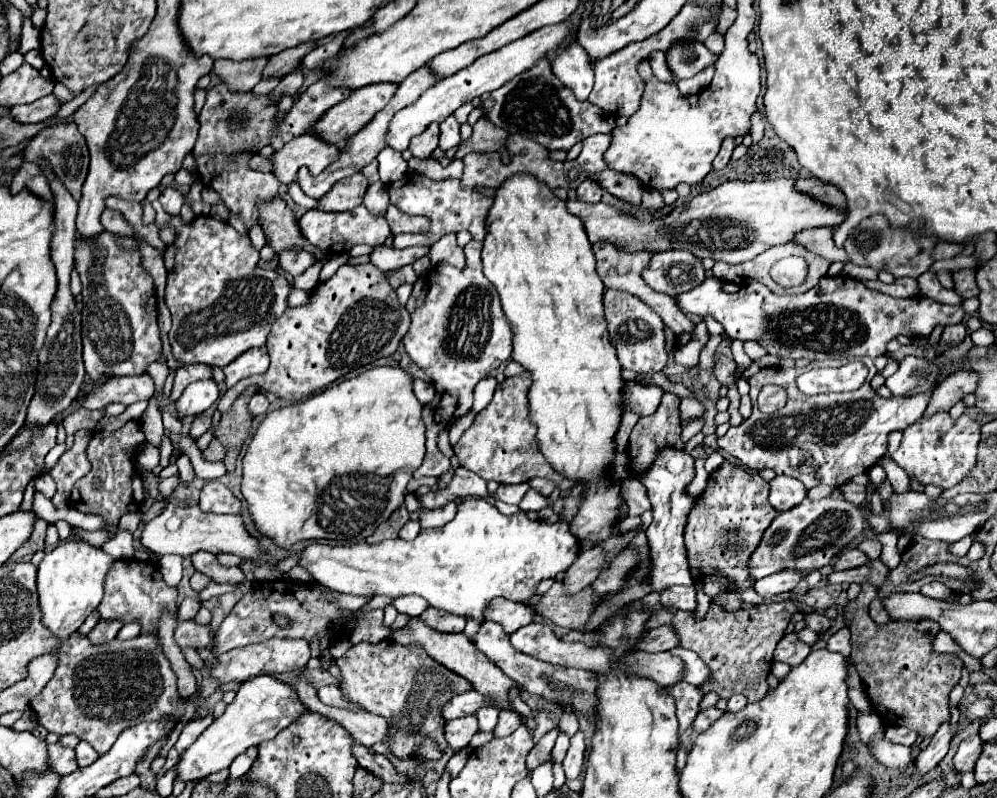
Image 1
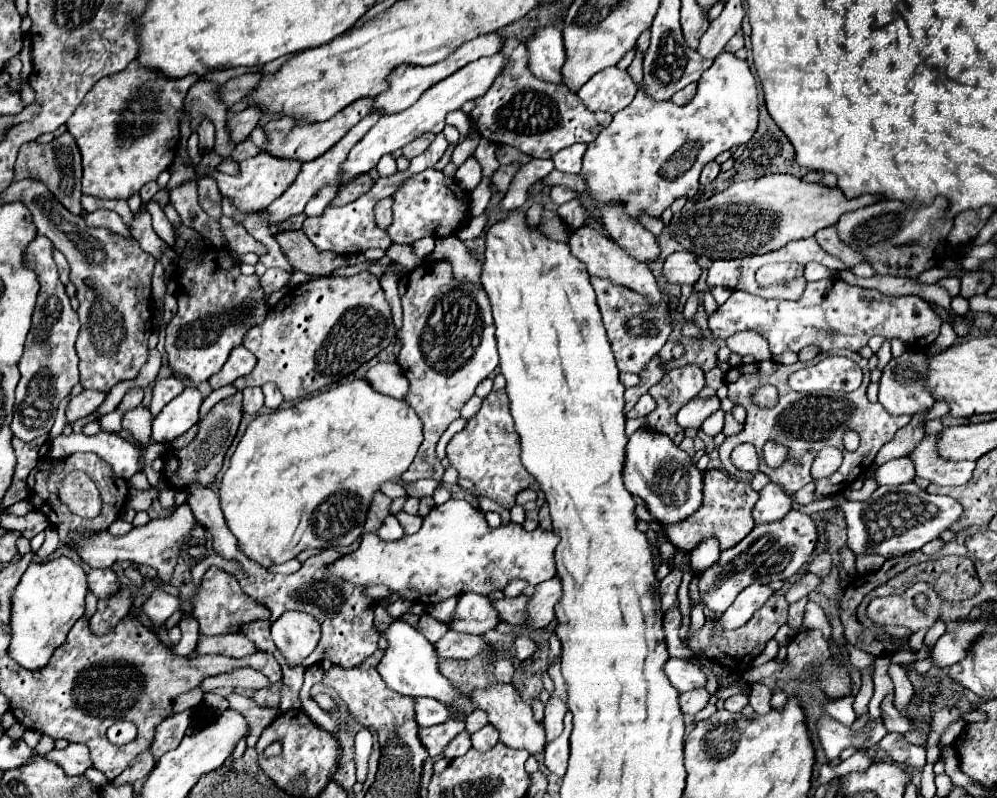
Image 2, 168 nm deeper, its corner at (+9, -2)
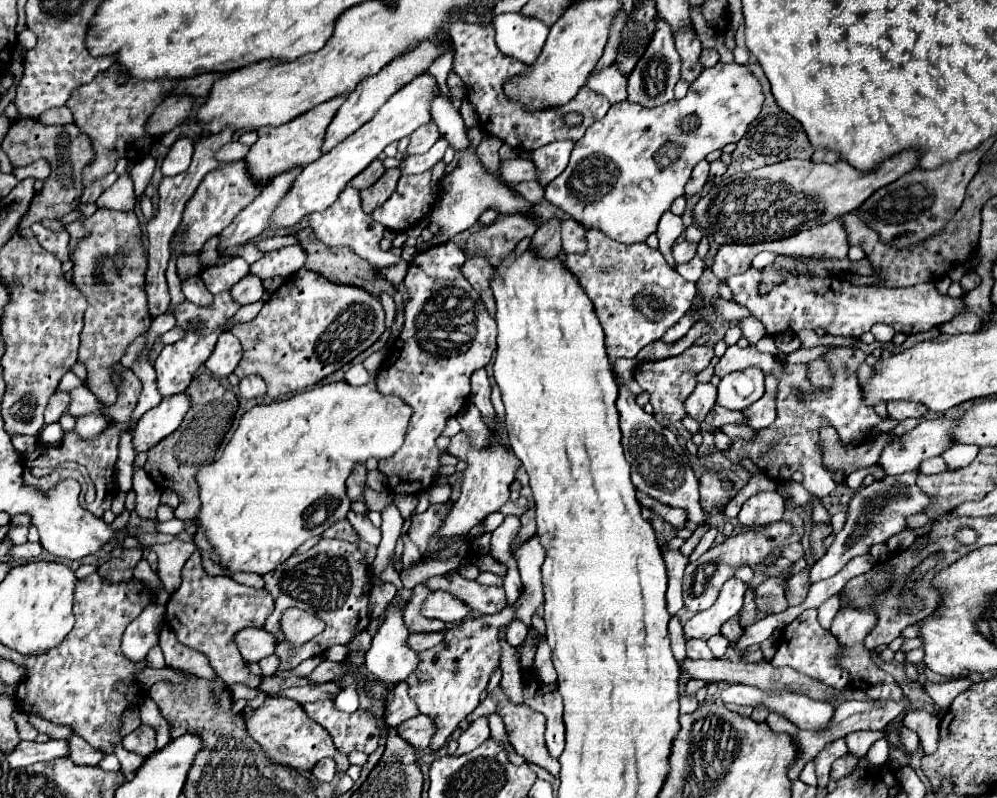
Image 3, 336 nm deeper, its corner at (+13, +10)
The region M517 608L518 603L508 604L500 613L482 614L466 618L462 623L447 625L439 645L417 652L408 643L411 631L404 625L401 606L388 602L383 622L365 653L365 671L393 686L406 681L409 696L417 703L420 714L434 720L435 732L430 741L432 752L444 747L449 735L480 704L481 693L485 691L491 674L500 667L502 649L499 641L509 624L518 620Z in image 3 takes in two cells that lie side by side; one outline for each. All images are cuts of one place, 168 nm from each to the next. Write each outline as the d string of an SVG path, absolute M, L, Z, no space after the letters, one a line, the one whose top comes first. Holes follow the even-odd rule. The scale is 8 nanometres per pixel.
M388 602L385 610L383 622L379 625L377 632L371 640L371 647L365 653L365 671L377 679L384 681L385 684L397 685L401 681L406 681L410 673L417 670L418 662L420 662L420 652L410 648L408 639L411 636L411 631L404 625L402 609L400 605L391 605Z
M518 603L508 604L500 613L482 614L480 617L466 618L462 623L447 625L443 641L437 646L420 652L417 670L414 670L414 673L410 673L406 678L406 684L409 685L409 696L417 703L420 714L425 714L434 720L435 732L430 741L432 752L437 752L444 747L448 742L449 735L480 704L481 693L485 691L491 674L497 667L500 667L502 649L499 641L503 638L503 632L506 631L509 624L518 620L517 608Z

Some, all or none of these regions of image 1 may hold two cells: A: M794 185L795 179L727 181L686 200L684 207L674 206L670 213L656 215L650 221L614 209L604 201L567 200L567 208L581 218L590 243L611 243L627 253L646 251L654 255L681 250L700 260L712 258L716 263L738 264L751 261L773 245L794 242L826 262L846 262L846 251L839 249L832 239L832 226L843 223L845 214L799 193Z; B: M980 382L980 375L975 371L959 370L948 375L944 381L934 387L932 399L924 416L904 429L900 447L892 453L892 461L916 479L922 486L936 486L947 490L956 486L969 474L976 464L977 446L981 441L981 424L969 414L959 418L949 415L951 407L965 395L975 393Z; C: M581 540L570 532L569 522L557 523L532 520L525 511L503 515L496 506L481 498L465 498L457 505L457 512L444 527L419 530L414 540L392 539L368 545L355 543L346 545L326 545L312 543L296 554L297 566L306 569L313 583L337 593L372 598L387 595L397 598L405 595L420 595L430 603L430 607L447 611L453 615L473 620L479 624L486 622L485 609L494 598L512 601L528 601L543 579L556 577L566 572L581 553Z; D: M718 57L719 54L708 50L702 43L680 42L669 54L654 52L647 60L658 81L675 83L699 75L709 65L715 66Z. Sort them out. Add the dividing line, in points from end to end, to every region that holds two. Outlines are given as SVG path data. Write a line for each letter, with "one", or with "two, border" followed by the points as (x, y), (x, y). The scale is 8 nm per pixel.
A: two, border (831, 228), (829, 226), (803, 228), (793, 237), (793, 241)
B: two, border (949, 411), (940, 409), (924, 416)
C: one
D: two, border (666, 55), (665, 58), (668, 66), (677, 79)

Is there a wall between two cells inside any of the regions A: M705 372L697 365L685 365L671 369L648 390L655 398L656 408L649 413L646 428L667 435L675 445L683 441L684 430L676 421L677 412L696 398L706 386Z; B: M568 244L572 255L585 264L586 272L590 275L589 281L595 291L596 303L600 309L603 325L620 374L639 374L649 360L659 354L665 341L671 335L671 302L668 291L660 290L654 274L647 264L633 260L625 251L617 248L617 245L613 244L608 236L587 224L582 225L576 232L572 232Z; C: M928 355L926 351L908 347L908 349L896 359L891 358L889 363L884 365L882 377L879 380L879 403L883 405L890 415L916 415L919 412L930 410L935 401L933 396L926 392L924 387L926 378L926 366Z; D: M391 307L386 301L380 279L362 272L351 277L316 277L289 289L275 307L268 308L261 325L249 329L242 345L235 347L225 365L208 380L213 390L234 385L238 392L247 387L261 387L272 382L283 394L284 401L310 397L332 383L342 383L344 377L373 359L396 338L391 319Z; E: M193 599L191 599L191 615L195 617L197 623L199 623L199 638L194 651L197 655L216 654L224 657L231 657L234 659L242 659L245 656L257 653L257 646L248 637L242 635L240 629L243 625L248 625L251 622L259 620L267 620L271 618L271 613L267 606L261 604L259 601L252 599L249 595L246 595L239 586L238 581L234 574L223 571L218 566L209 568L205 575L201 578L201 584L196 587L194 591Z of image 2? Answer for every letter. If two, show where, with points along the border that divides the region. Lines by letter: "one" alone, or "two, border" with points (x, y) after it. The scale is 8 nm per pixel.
A: one
B: two, border (590, 276), (607, 278), (626, 288), (635, 290), (650, 301), (657, 301), (662, 291)
C: one
D: two, border (242, 343), (255, 357), (256, 362), (250, 372), (240, 376), (232, 384)
E: two, border (239, 632), (219, 634), (200, 636)

